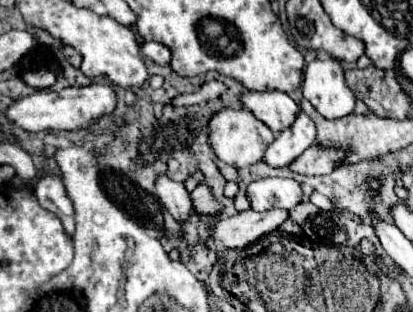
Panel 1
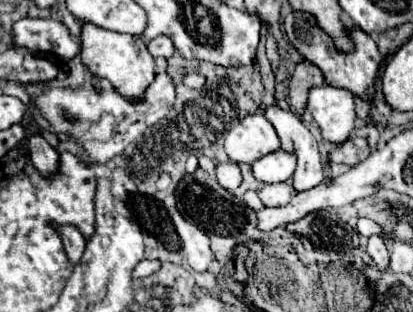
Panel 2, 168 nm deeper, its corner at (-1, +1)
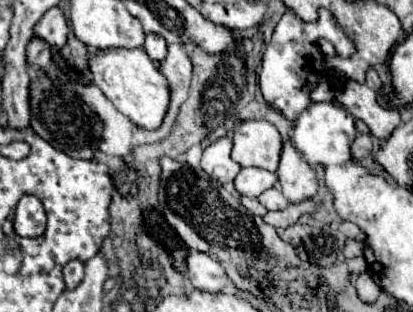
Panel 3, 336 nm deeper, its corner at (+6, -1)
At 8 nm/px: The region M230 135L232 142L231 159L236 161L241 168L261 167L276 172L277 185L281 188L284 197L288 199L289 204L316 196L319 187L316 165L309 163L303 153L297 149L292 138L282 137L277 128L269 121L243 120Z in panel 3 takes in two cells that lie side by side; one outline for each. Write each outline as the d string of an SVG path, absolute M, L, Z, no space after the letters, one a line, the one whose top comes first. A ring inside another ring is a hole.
M243 120L230 135L230 156L241 168L261 167L276 172L282 135L269 121Z
M282 137L282 149L276 170L277 185L290 203L315 197L317 194L316 165L305 159L292 138Z

